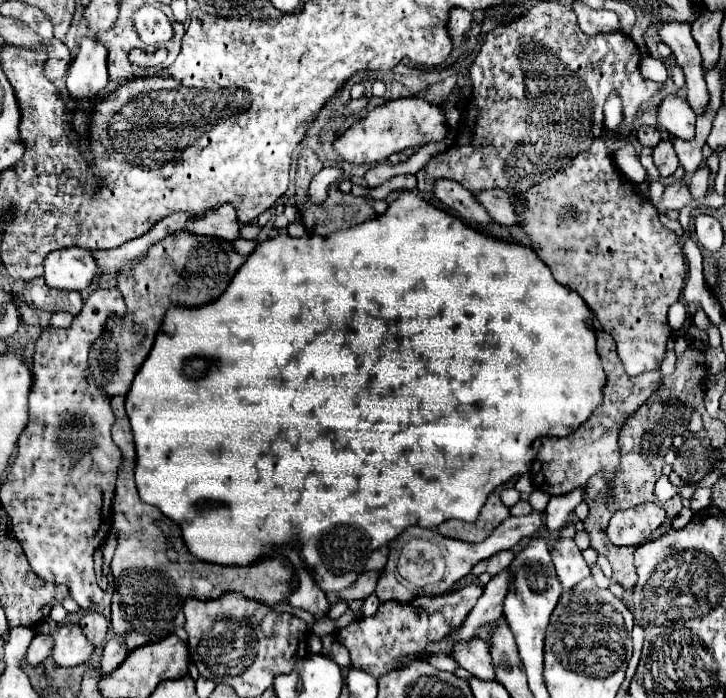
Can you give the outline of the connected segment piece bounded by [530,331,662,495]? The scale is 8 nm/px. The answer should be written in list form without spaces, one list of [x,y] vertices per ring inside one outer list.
[[[596,331],[598,337],[598,353],[602,357],[602,365],[606,365],[606,389],[604,389],[604,401],[602,405],[590,415],[590,419],[580,425],[572,435],[560,439],[560,441],[550,441],[544,443],[542,447],[542,455],[540,461],[534,463],[532,467],[532,481],[536,485],[536,489],[548,493],[548,495],[564,495],[574,491],[576,487],[586,485],[586,481],[596,475],[596,473],[604,473],[605,480],[610,483],[614,479],[614,471],[618,471],[618,463],[620,463],[620,447],[618,447],[618,433],[620,427],[626,423],[628,415],[632,415],[640,405],[644,405],[644,401],[660,387],[662,375],[658,371],[652,373],[642,373],[638,377],[630,377],[626,375],[618,355],[616,355],[616,347],[614,347],[614,339],[604,333],[604,331]]]

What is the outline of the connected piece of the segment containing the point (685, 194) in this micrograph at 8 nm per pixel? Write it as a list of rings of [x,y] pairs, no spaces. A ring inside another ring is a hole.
[[[674,181],[670,185],[666,185],[664,191],[664,201],[660,205],[656,205],[658,213],[664,213],[668,209],[676,209],[680,211],[684,205],[688,205],[692,201],[692,193],[690,193],[690,185],[684,181]]]

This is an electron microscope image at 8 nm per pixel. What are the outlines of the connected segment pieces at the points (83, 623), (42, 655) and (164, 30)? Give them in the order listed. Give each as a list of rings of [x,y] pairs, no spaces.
[[[86,613],[80,619],[80,627],[92,645],[102,645],[108,637],[108,619],[102,613]]]
[[[36,635],[28,647],[28,653],[26,653],[28,665],[40,665],[50,655],[52,645],[54,645],[52,635]]]
[[[144,5],[134,13],[134,27],[136,27],[140,39],[144,41],[144,45],[148,45],[148,47],[156,47],[156,45],[172,39],[172,35],[174,35],[172,23],[168,21],[168,17],[152,5]]]

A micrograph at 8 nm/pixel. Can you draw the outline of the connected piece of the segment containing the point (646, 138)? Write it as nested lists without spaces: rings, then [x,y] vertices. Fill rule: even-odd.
[[[642,125],[642,127],[638,127],[636,137],[638,137],[638,141],[640,141],[644,147],[656,147],[658,141],[662,139],[660,131],[658,131],[656,127],[650,127],[650,125]]]

